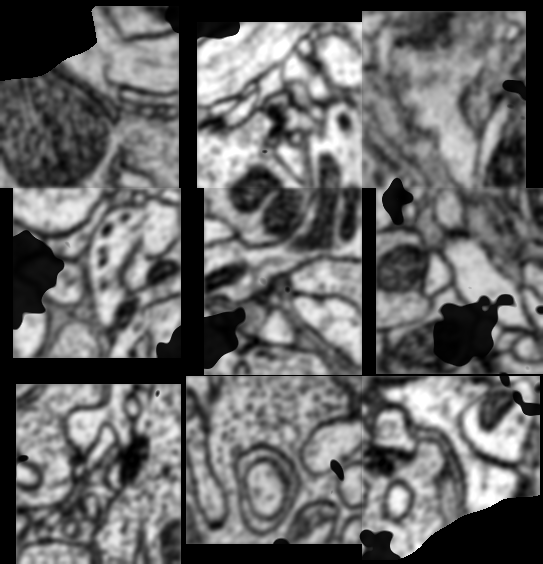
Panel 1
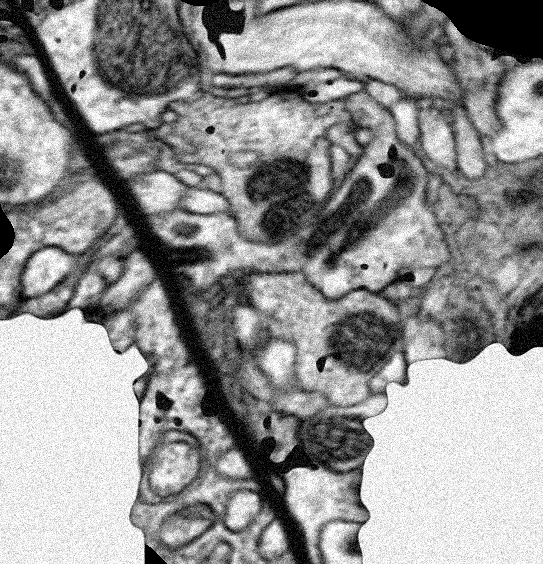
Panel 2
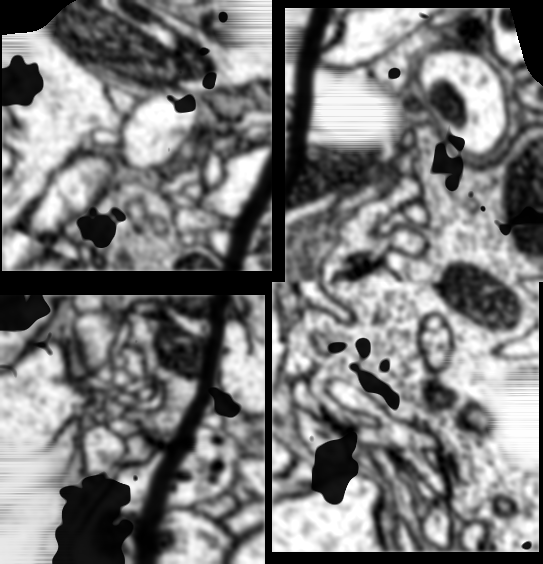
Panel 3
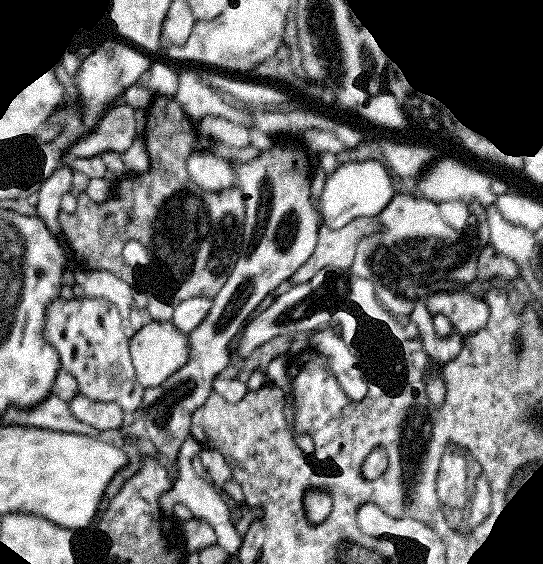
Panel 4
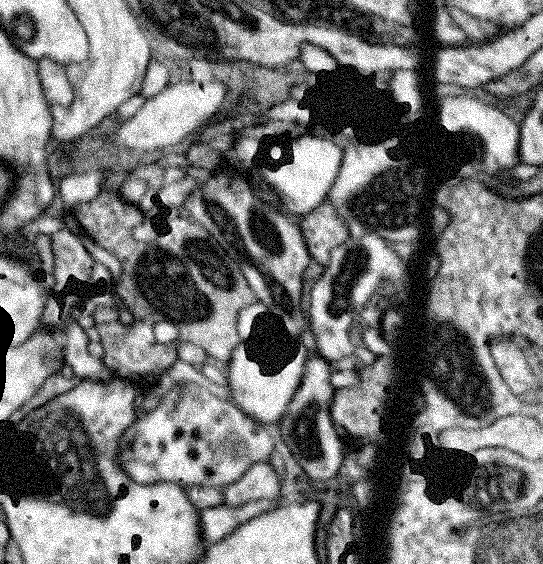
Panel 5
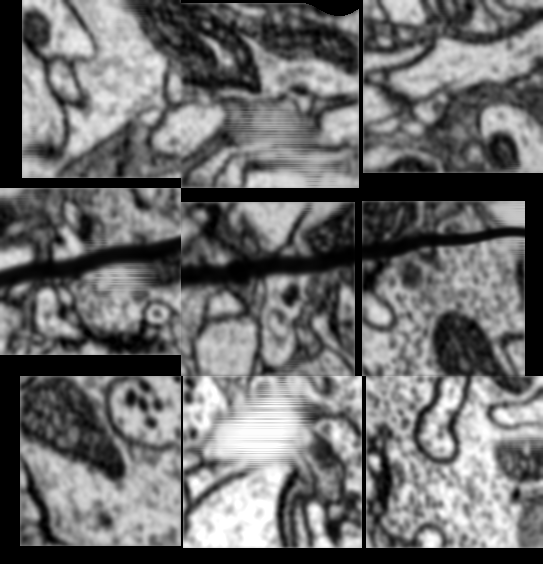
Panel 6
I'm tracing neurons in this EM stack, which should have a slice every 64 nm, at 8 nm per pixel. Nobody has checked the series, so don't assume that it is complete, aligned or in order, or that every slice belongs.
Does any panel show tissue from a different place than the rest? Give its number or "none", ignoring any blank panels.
none

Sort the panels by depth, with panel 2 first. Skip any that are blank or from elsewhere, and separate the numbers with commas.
2, 1, 4, 5, 6, 3

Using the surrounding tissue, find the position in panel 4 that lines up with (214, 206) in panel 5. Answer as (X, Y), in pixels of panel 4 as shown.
(266, 194)

